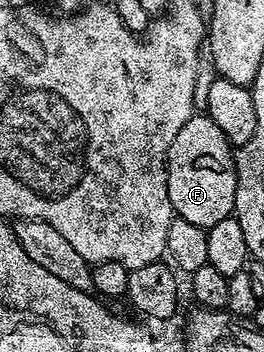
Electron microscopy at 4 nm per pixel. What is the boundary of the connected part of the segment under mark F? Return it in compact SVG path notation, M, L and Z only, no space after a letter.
M194 114L178 130L174 142L168 147L168 193L173 213L186 222L194 222L194 226L202 229L213 228L218 222L233 215L236 206L236 161L233 149L228 143L226 134L218 130L218 122L214 122L206 114Z

